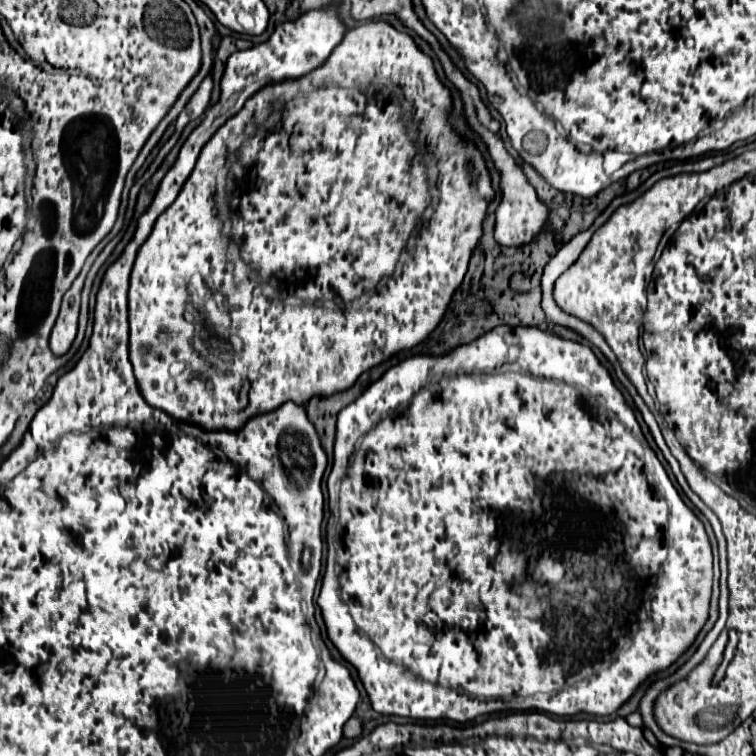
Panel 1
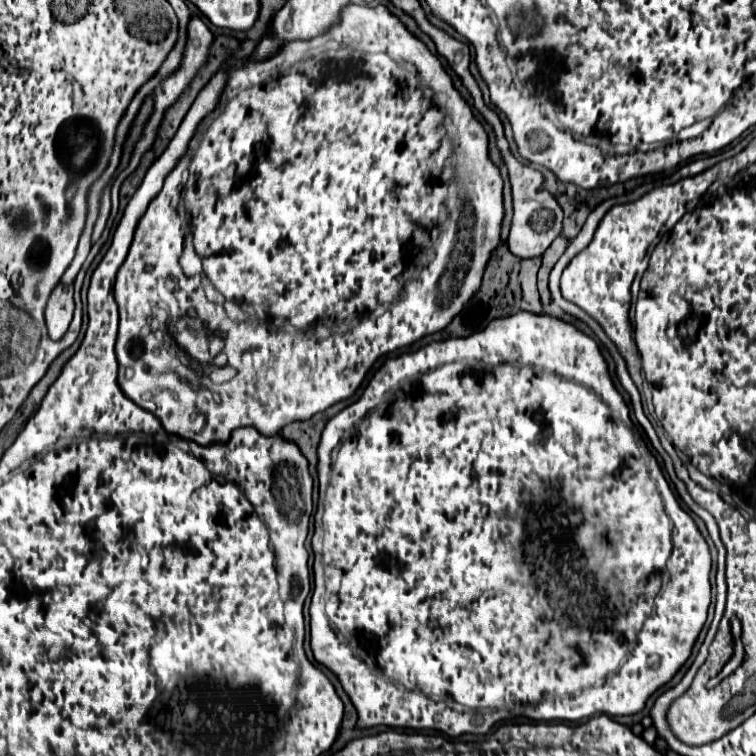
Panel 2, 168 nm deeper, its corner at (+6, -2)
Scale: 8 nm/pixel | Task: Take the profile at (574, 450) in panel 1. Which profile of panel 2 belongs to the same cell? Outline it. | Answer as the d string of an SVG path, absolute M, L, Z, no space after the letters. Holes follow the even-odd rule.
M517 312L513 316L493 320L485 330L477 334L432 342L419 350L386 360L369 380L363 396L327 422L321 434L317 456L319 501L314 514L315 588L309 608L311 648L315 660L337 674L353 706L357 708L361 726L371 728L383 724L391 728L439 730L447 736L461 736L485 734L495 722L519 716L536 722L572 723L591 718L595 714L635 714L645 706L647 698L659 686L667 684L689 658L693 642L697 640L705 624L707 608L711 603L709 546L693 518L679 506L655 456L632 422L629 409L621 394L615 390L607 372L607 364L599 352L597 342L579 332L575 326L547 314ZM459 358L477 360L483 364L457 362ZM505 362L529 364L533 368L509 366ZM340 442L337 458L333 462L331 452ZM321 542L327 544L323 552L325 580L321 572Z

